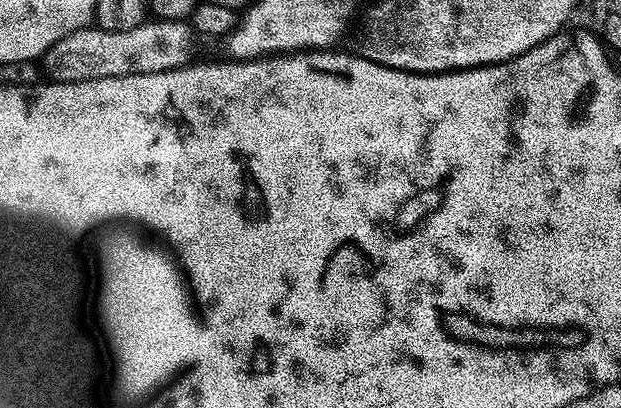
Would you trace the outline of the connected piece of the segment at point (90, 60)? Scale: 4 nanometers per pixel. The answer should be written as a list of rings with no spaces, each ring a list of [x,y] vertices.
[[[144,21],[137,29],[124,31],[102,31],[99,27],[88,25],[61,37],[57,45],[47,50],[45,71],[57,83],[76,83],[101,77],[129,77],[145,73],[172,71],[186,67],[196,58],[196,36],[186,22],[165,23]]]

